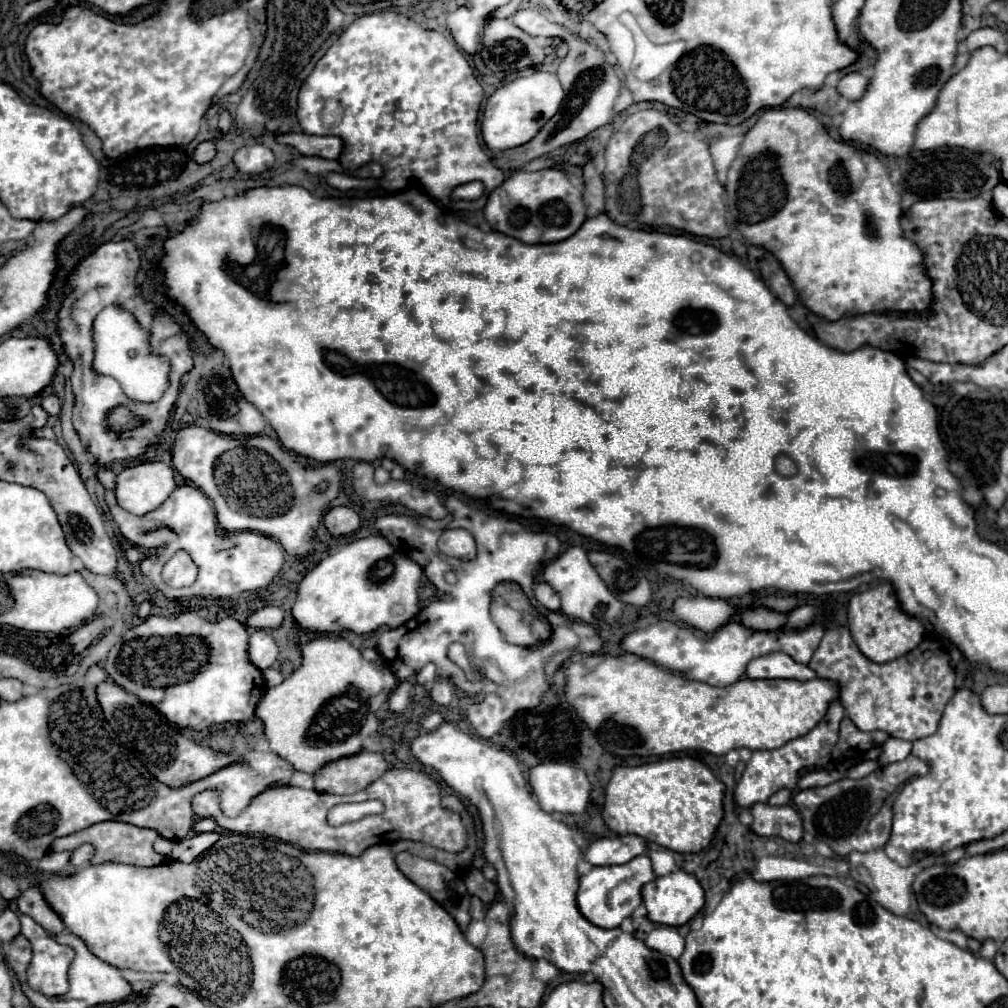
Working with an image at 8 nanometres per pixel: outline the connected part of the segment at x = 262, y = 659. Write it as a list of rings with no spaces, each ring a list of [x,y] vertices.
[[[255,630],[249,636],[247,652],[249,652],[249,660],[251,660],[253,666],[257,666],[259,670],[267,670],[267,668],[271,668],[275,664],[279,648],[273,642],[273,638],[269,638],[269,634],[265,634],[261,630]]]

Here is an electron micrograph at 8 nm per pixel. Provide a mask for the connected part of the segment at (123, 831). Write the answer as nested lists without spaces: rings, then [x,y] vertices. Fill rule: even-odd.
[[[109,820],[105,824],[93,824],[81,832],[75,832],[73,836],[63,836],[61,840],[55,840],[51,850],[53,852],[63,852],[63,850],[75,850],[81,844],[89,842],[95,848],[95,856],[91,860],[91,864],[101,864],[101,862],[123,862],[123,864],[133,864],[133,866],[157,866],[161,864],[165,858],[161,854],[157,854],[153,850],[153,840],[159,834],[149,830],[149,828],[139,828],[133,824],[125,824],[125,822],[117,822],[117,820]]]

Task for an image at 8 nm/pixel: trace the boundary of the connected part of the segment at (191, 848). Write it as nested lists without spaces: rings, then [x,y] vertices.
[[[209,832],[209,834],[195,834],[183,840],[173,842],[171,850],[171,860],[179,862],[193,862],[199,854],[203,854],[207,848],[211,848],[219,840],[219,832]]]

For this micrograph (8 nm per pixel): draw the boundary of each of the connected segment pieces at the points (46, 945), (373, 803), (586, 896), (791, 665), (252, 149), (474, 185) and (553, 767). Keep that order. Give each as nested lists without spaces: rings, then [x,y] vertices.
[[[21,914],[21,934],[33,946],[33,960],[27,970],[29,986],[45,996],[63,996],[69,990],[67,968],[75,958],[75,950],[57,944],[33,918]]]
[[[367,800],[367,802],[359,802],[359,804],[339,804],[339,806],[331,808],[329,824],[355,822],[369,814],[381,814],[381,812],[383,812],[383,804],[379,800]]]
[[[645,854],[621,866],[593,866],[591,872],[581,876],[581,884],[577,890],[577,906],[581,914],[595,926],[617,928],[641,904],[641,888],[649,880],[655,880],[655,874],[651,868],[651,860]]]
[[[773,652],[765,656],[757,656],[747,664],[749,678],[793,678],[793,680],[813,680],[815,672],[805,666],[797,664],[783,652]]]
[[[265,144],[243,146],[233,156],[235,168],[241,174],[249,174],[249,176],[257,176],[257,174],[269,170],[273,166],[273,162],[275,162],[275,156]]]
[[[467,182],[467,184],[457,186],[451,192],[451,198],[453,200],[477,200],[481,194],[483,194],[483,184],[481,182]]]
[[[537,764],[529,772],[529,784],[545,812],[581,814],[589,804],[591,784],[587,774],[571,764]]]

